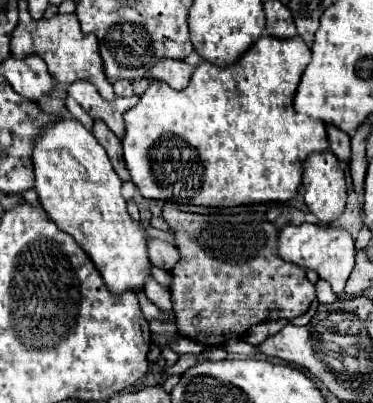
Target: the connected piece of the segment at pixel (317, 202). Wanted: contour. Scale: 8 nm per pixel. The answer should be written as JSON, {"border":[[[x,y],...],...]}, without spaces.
{"border":[[[332,151],[312,153],[304,161],[302,185],[304,185],[306,205],[318,217],[318,223],[330,223],[344,211],[344,205],[346,205],[346,179],[344,179],[344,171],[340,169],[340,163],[338,163],[338,159]]]}

